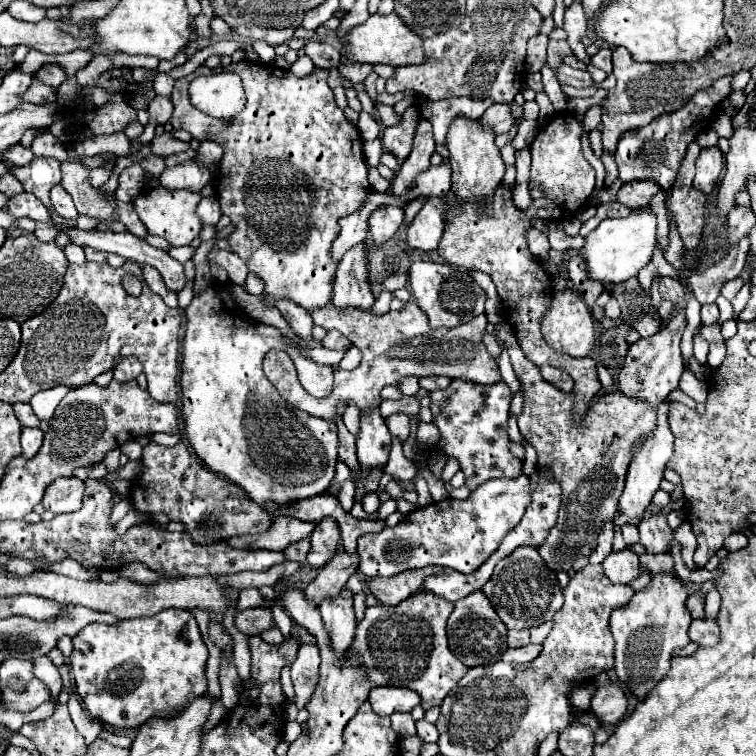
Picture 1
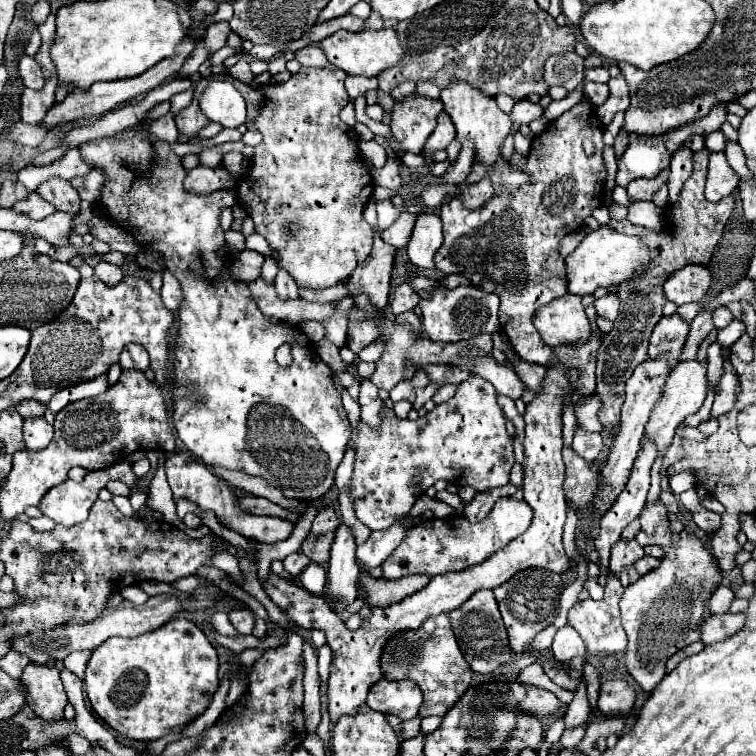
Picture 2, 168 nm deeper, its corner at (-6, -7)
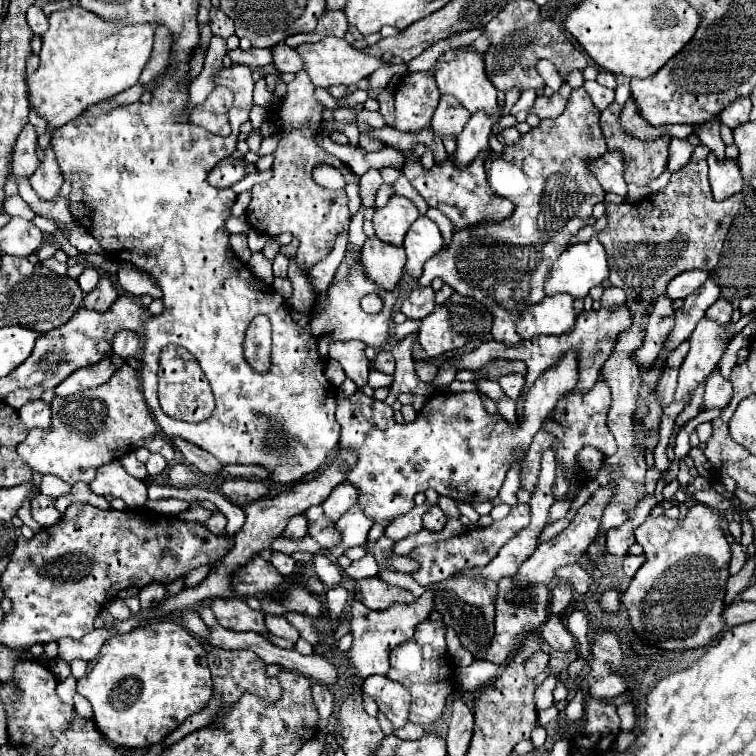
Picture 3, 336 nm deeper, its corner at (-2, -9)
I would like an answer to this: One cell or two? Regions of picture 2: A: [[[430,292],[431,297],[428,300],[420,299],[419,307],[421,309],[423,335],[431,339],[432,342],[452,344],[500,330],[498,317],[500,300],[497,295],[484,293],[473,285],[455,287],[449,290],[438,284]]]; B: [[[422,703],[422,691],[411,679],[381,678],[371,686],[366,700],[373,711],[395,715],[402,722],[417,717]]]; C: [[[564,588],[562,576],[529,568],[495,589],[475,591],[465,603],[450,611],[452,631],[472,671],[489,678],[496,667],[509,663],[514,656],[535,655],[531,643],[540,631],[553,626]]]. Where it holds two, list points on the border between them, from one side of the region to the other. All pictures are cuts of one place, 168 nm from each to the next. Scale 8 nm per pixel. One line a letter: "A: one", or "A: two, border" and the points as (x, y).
A: one
B: one
C: two, border (493, 590), (497, 608), (508, 638), (508, 644), (514, 655)

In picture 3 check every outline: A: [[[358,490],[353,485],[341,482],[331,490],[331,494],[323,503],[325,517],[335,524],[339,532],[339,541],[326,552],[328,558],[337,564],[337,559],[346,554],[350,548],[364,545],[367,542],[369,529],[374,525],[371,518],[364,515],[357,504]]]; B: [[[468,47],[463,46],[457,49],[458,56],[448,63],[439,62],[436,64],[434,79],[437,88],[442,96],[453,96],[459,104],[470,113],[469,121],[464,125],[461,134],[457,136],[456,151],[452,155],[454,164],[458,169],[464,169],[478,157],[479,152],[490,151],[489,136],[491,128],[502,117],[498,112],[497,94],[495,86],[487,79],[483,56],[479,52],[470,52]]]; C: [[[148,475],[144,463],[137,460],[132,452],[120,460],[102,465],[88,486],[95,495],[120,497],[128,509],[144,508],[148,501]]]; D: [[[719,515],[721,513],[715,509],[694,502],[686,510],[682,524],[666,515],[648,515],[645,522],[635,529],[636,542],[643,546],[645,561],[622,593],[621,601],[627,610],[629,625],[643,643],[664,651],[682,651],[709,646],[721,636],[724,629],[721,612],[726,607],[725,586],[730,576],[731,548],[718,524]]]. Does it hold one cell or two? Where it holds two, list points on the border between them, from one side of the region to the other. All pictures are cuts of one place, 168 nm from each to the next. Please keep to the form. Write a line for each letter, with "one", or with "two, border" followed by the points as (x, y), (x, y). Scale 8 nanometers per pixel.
A: two, border (356, 504), (353, 504), (335, 523)
B: two, border (470, 114), (483, 111), (496, 121)
C: two, border (120, 460), (120, 464), (129, 473), (141, 480), (145, 480)
D: one

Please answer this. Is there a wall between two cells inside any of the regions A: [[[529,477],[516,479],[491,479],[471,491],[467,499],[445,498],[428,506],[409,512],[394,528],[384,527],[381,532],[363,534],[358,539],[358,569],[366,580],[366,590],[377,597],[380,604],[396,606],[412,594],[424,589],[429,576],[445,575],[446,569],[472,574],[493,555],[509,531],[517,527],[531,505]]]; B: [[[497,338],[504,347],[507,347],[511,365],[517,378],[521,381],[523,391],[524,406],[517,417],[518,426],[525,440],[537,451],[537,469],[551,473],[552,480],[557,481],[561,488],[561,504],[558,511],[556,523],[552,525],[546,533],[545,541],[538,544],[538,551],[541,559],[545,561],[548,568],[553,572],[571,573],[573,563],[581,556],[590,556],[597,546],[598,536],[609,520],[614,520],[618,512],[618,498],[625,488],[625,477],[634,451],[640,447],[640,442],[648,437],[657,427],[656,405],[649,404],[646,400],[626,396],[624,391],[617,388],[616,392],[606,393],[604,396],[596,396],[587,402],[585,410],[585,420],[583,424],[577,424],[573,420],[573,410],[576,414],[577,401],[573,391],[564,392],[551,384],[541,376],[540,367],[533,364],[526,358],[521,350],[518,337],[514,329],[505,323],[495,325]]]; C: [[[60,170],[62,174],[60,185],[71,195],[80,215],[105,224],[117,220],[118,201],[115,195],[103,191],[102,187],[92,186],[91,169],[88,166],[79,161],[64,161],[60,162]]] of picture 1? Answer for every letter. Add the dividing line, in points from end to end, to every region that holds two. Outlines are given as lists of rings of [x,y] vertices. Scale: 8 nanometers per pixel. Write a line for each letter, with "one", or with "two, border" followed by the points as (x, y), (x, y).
A: two, border (446, 568), (431, 564), (423, 567), (409, 568), (391, 576), (376, 576), (366, 580)
B: one
C: one

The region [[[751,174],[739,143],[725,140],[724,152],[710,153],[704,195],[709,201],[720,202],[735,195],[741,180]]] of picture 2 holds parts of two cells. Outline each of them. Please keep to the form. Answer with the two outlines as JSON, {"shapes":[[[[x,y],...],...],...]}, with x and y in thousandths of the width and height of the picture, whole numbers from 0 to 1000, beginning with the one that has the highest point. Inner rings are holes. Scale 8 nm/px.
{"shapes":[[[[959,185],[958,205],[960,208],[963,220],[974,231],[978,231],[980,238],[988,237],[993,233],[993,226],[988,222],[985,204],[980,197],[978,189],[971,187]]],[[[958,201],[939,202],[931,258],[935,265],[952,267],[972,258],[980,235],[963,220]]]]}

